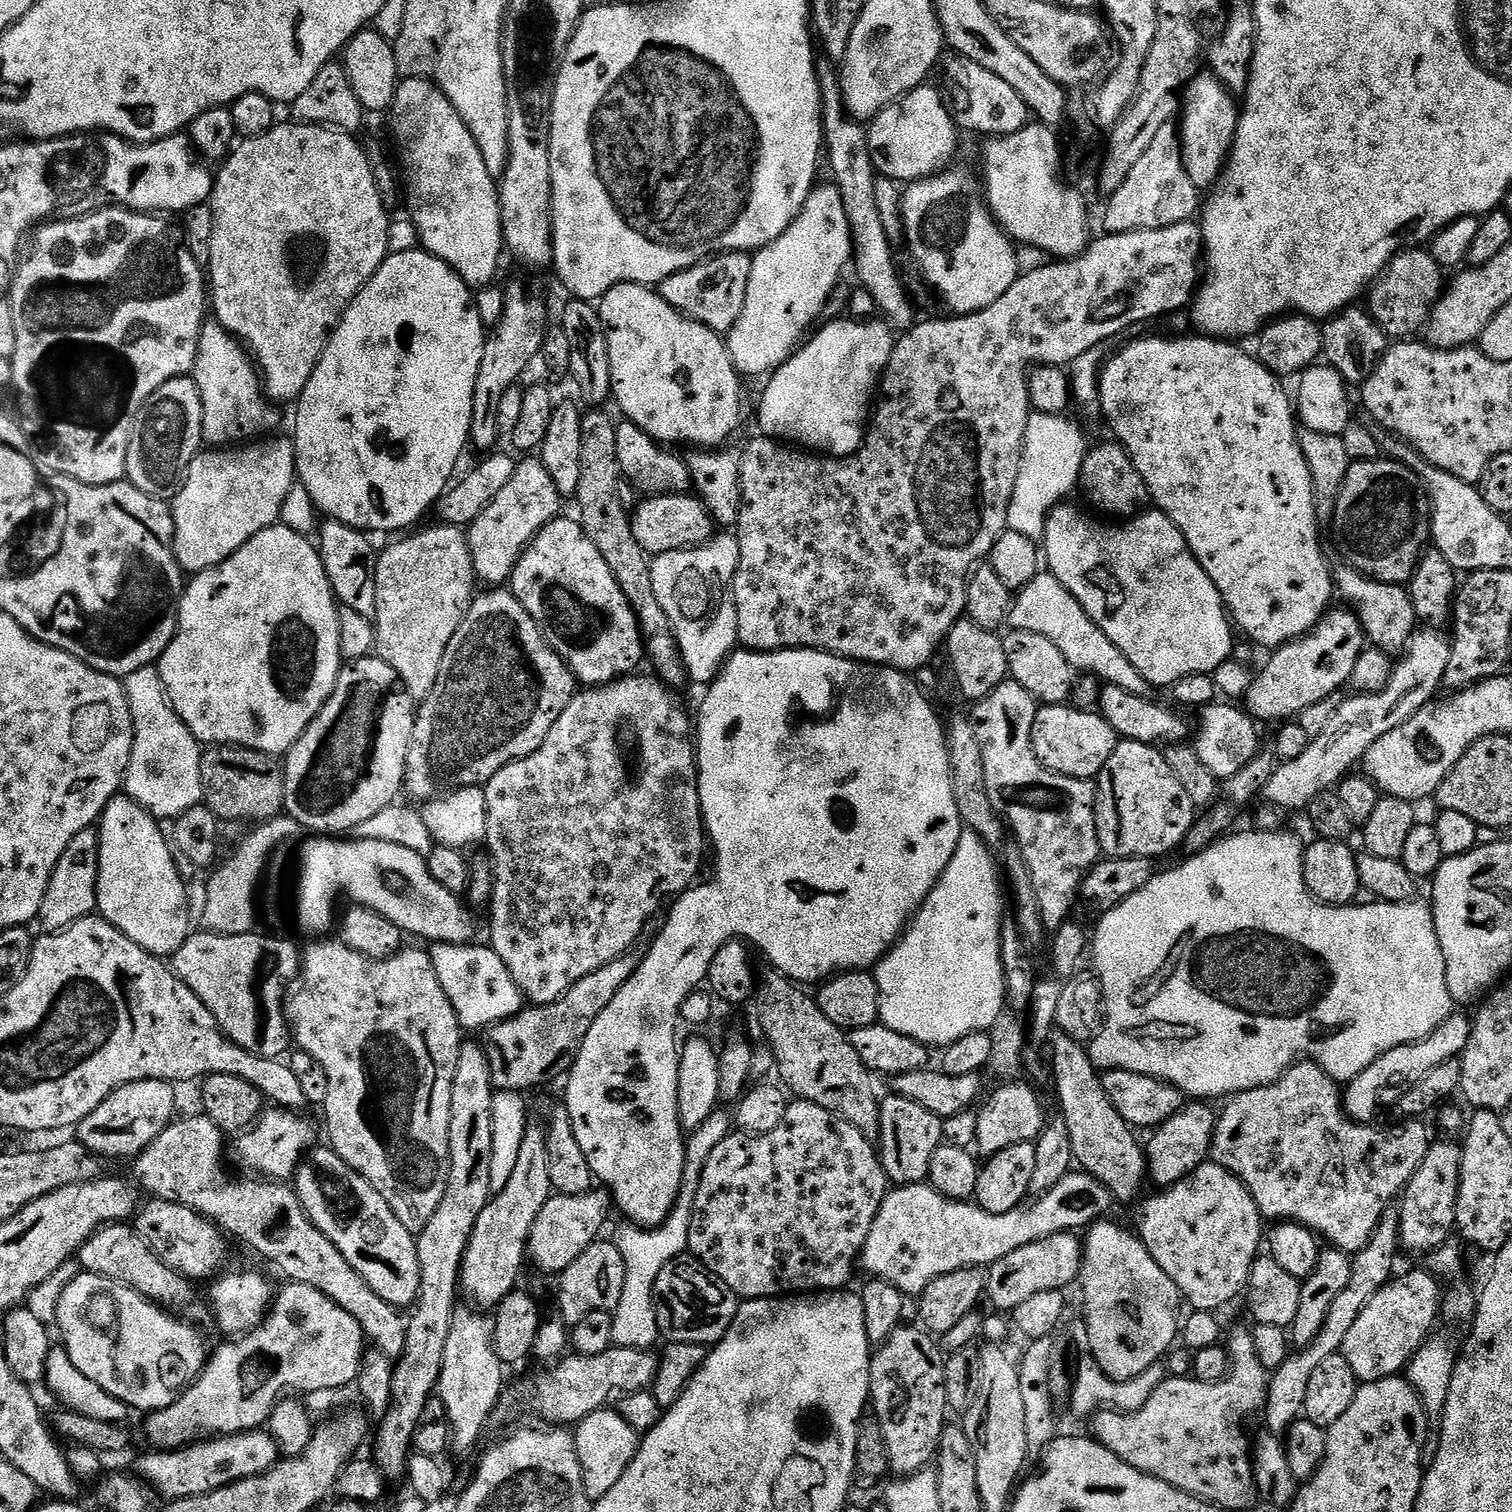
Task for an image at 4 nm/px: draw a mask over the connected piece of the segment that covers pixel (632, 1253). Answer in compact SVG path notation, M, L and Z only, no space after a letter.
M717 1110L712 1112L710 1118L706 1118L706 1122L702 1122L702 1126L698 1126L687 1137L684 1145L684 1181L680 1187L680 1197L676 1199L676 1205L672 1207L671 1214L656 1228L642 1228L638 1224L628 1222L625 1223L625 1228L618 1229L616 1236L614 1235L614 1243L618 1246L618 1250L626 1262L626 1286L622 1286L622 1298L618 1302L615 1312L612 1313L612 1321L614 1322L612 1342L615 1347L651 1349L653 1347L652 1343L661 1339L660 1331L658 1330L656 1307L654 1306L654 1282L658 1278L662 1266L666 1266L676 1257L683 1256L688 1252L690 1218L694 1210L694 1198L698 1194L698 1182L702 1178L702 1172L706 1170L706 1158L710 1158L710 1154L716 1149L718 1142L722 1142L722 1138L729 1136L733 1128L734 1116L731 1111Z

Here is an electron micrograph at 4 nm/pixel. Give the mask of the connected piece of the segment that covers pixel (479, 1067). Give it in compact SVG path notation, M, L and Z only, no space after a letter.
M465 1039L460 1046L458 1066L454 1074L454 1090L450 1098L450 1174L446 1182L446 1194L442 1194L442 1202L438 1202L438 1210L426 1222L426 1226L416 1236L418 1250L418 1266L420 1267L420 1293L410 1319L407 1321L406 1346L400 1359L395 1361L393 1372L392 1401L384 1417L378 1420L380 1429L375 1429L376 1465L384 1471L389 1481L405 1479L408 1461L414 1452L416 1431L422 1418L422 1410L426 1410L426 1402L433 1399L440 1383L440 1367L446 1354L446 1338L450 1338L450 1326L458 1307L456 1294L461 1287L461 1268L467 1252L468 1242L474 1234L475 1223L494 1193L490 1186L490 1154L494 1146L494 1098L497 1089L492 1087L492 1067L488 1061L489 1053L479 1048L474 1041Z

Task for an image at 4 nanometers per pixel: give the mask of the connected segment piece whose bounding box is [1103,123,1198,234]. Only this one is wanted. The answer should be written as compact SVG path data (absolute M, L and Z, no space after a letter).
M1175 123L1162 126L1158 130L1158 135L1150 141L1150 146L1146 154L1142 154L1140 161L1135 164L1134 170L1126 174L1126 182L1118 186L1116 192L1107 197L1108 205L1104 208L1104 228L1105 233L1133 232L1134 230L1158 230L1166 226L1174 226L1183 220L1192 220L1197 215L1196 196L1198 189L1194 182L1190 182L1190 177L1182 166L1182 154L1180 153L1180 134Z

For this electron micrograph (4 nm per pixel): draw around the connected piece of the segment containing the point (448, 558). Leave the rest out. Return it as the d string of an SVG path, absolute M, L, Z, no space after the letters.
M436 522L433 528L423 528L416 530L421 532L413 531L408 534L413 536L405 535L400 538L405 540L390 545L385 552L383 549L376 557L378 598L374 617L374 652L396 671L412 699L417 702L422 702L430 694L430 690L434 690L434 682L438 682L438 670L442 670L442 657L446 655L446 646L450 646L450 638L454 638L458 626L466 618L468 607L474 599L472 587L478 584L465 529L443 522Z

